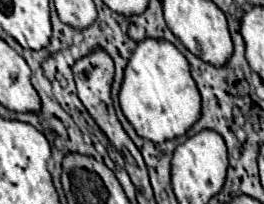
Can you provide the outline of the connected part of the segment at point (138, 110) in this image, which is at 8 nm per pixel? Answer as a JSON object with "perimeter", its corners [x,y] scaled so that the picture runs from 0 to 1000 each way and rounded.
{"perimeter":[[[553,186],[523,206],[470,343],[447,480],[462,549],[508,618],[515,657],[576,696],[629,696],[644,676],[689,667],[758,559],[758,461],[742,402],[720,373],[705,284],[652,206],[598,186]]]}

